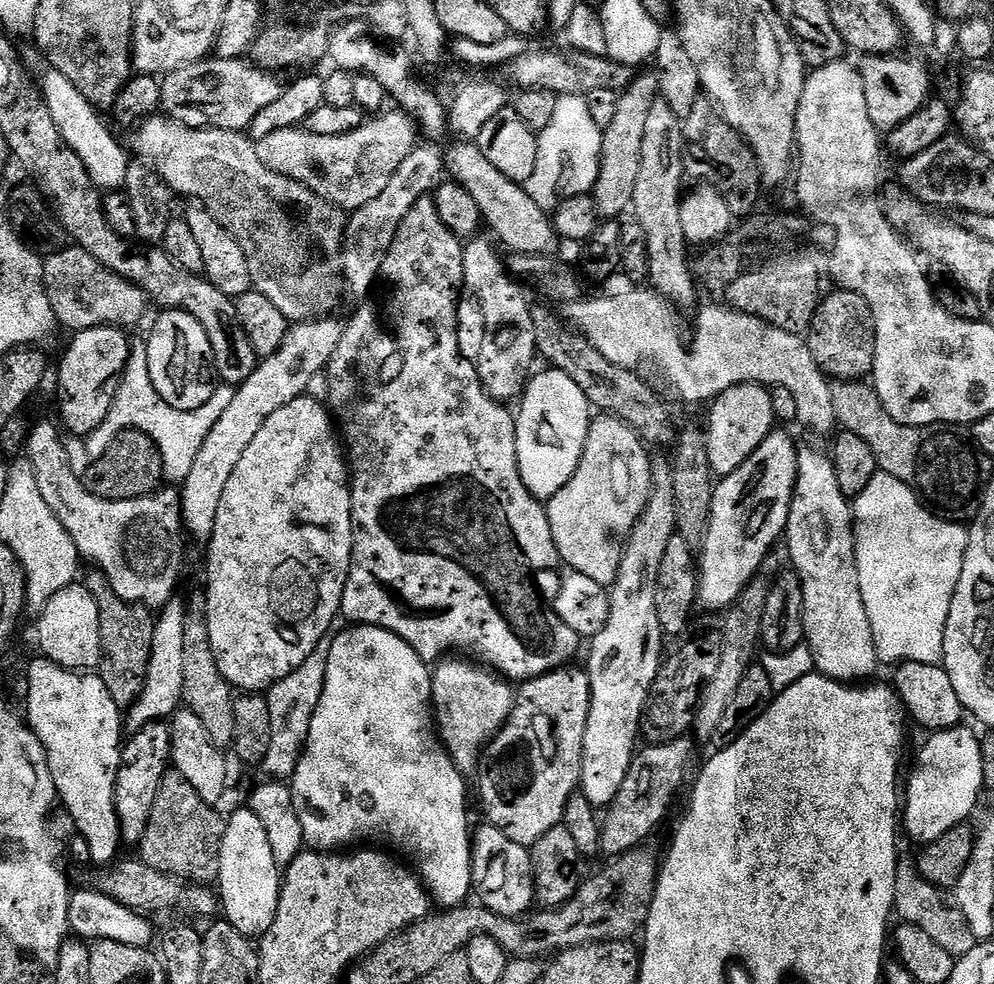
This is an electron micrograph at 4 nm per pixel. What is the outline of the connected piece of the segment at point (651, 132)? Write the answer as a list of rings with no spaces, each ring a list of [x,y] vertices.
[[[658,98],[650,110],[650,119],[646,122],[646,138],[642,138],[642,170],[638,173],[638,186],[634,186],[631,211],[646,230],[651,287],[680,310],[690,307],[696,300],[696,292],[698,293],[697,278],[692,275],[690,256],[688,258],[690,245],[686,234],[682,234],[680,213],[684,144],[686,145],[685,125],[675,116],[666,101]]]

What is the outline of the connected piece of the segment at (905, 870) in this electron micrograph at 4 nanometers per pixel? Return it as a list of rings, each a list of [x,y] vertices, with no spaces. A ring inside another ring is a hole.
[[[901,859],[896,865],[896,881],[894,882],[894,894],[896,895],[895,915],[901,921],[910,926],[919,926],[922,931],[946,954],[954,957],[962,957],[970,954],[978,941],[974,938],[974,930],[970,930],[970,922],[966,922],[966,914],[957,908],[955,903],[944,901],[945,893],[939,888],[935,888],[926,878],[922,878],[920,869],[916,867],[915,859]]]

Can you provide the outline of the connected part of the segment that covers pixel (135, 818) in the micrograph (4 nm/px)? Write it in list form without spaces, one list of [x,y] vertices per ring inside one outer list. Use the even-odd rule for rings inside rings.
[[[153,722],[147,724],[144,728],[139,728],[131,733],[132,737],[127,737],[126,743],[123,745],[120,754],[120,769],[116,775],[116,789],[114,790],[114,802],[116,803],[116,813],[118,814],[118,822],[120,823],[120,838],[125,845],[132,844],[132,846],[139,845],[140,840],[146,834],[146,826],[150,822],[150,810],[154,810],[154,798],[158,794],[158,786],[162,786],[164,777],[169,775],[170,772],[170,761],[172,758],[172,730],[167,723],[164,722]]]

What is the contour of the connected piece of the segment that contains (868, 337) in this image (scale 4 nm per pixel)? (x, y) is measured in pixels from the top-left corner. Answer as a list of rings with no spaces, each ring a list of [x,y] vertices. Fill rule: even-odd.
[[[838,288],[834,291],[836,292],[830,295],[827,293],[821,299],[820,306],[814,314],[812,326],[806,333],[808,349],[814,354],[814,362],[818,362],[818,366],[823,370],[825,376],[833,381],[863,381],[872,371],[874,354],[876,353],[876,327],[872,317],[872,308],[856,292],[846,291],[843,288]]]

